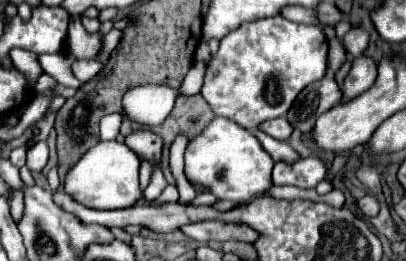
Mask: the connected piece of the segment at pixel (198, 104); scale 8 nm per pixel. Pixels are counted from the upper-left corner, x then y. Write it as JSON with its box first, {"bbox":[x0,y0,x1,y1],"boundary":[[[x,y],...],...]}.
{"bbox":[152,95,214,183],"boundary":[[[180,95],[176,99],[176,105],[172,109],[172,113],[166,117],[166,121],[162,125],[156,125],[152,131],[160,133],[164,137],[164,153],[162,153],[162,169],[164,169],[164,177],[168,183],[174,183],[174,177],[168,169],[168,147],[174,141],[176,133],[184,131],[190,139],[194,133],[198,133],[200,129],[204,129],[208,125],[208,121],[212,121],[214,113],[210,109],[210,105],[204,101],[204,97],[198,95]]]}

